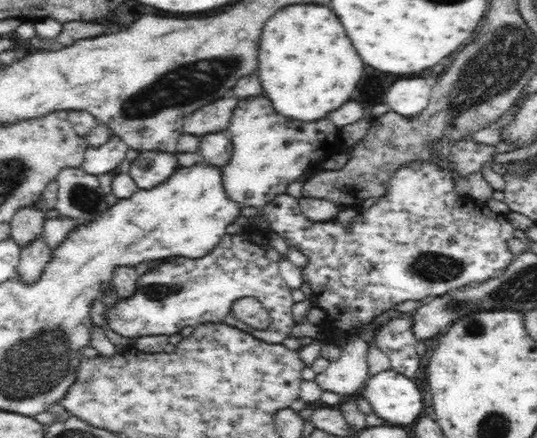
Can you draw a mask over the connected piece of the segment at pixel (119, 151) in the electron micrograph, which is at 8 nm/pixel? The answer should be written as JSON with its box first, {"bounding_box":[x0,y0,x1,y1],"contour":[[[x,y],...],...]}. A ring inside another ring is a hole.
{"bounding_box":[81,137,128,175],"contour":[[[110,137],[101,146],[86,149],[81,168],[90,175],[114,171],[124,161],[128,149],[122,138]]]}

